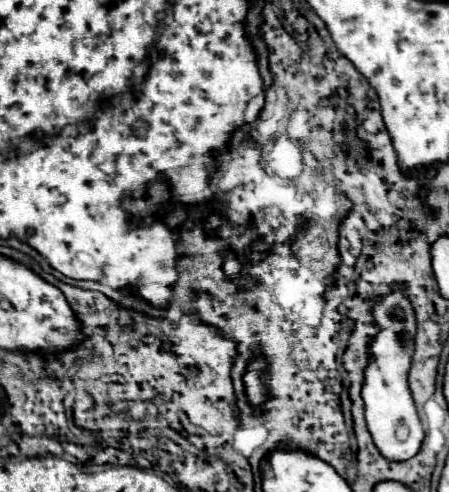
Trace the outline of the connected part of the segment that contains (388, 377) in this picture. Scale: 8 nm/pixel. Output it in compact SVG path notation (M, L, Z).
M394 284L394 292L384 298L374 298L374 318L380 332L370 346L370 364L366 368L366 384L362 398L366 404L366 422L372 440L380 454L390 462L404 462L420 452L424 430L416 414L416 406L408 388L410 358L414 352L414 308L402 296L402 284Z

